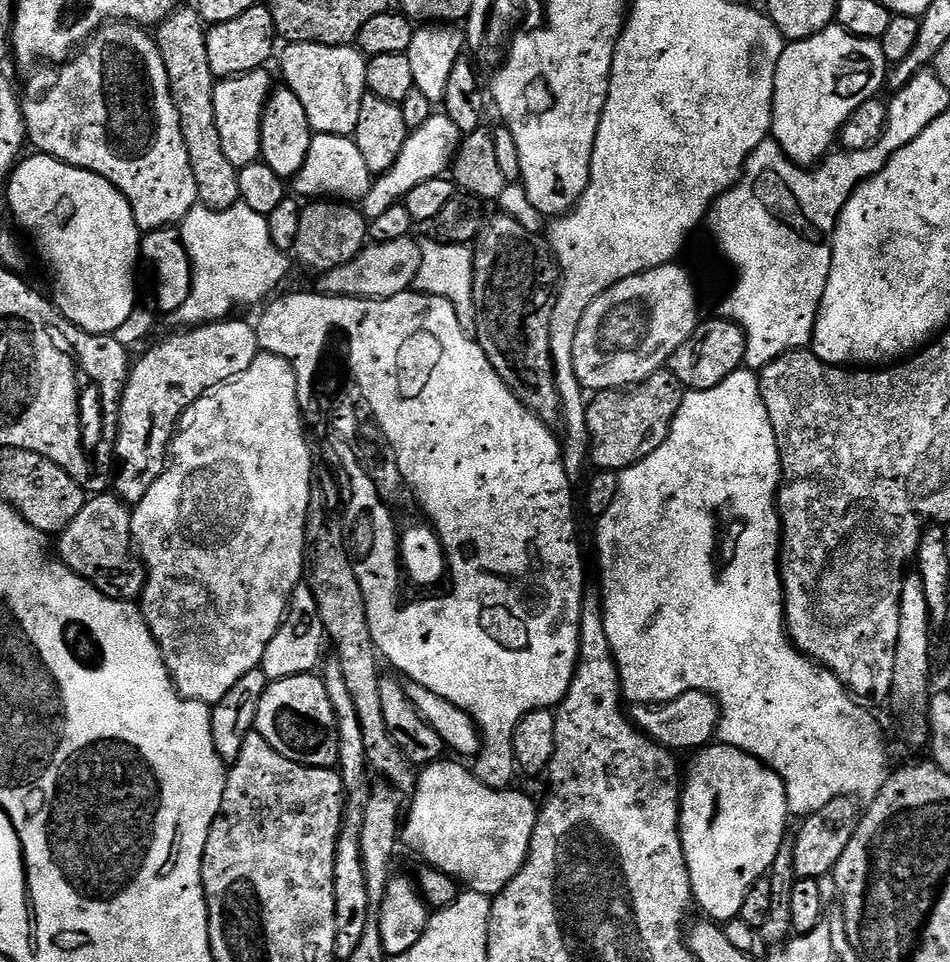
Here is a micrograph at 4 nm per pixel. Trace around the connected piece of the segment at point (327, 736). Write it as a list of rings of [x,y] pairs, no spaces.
[[[307,672],[294,678],[271,681],[258,702],[254,730],[262,734],[262,738],[266,738],[282,758],[290,758],[290,762],[330,769],[335,769],[340,763],[336,715],[319,675]]]

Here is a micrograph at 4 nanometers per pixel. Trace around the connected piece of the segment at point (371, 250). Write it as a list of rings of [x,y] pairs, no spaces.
[[[407,235],[385,244],[369,243],[348,264],[340,265],[334,270],[323,273],[319,277],[319,291],[323,292],[325,296],[345,296],[346,298],[358,298],[359,300],[385,300],[394,294],[409,291],[415,285],[416,275],[420,269],[421,245],[419,243],[415,244],[412,239],[411,235]]]

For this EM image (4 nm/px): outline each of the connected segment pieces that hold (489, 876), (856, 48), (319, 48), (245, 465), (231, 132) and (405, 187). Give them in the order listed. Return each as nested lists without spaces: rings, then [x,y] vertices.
[[[448,758],[441,759],[439,762],[427,765],[416,777],[416,791],[411,793],[410,800],[412,805],[407,805],[406,815],[402,820],[402,844],[409,848],[412,852],[424,856],[423,863],[425,865],[437,868],[439,872],[444,872],[452,877],[453,880],[459,882],[467,891],[477,892],[478,894],[486,894],[490,898],[496,897],[500,891],[508,885],[522,870],[522,866],[528,861],[528,851],[530,850],[530,838],[534,834],[534,826],[536,825],[536,814],[538,811],[537,801],[532,801],[524,792],[512,792],[513,790],[497,790],[488,788],[482,782],[478,782],[478,778],[471,771],[468,772],[460,764],[451,764]]]
[[[839,26],[826,27],[805,40],[791,41],[776,67],[771,139],[778,142],[793,164],[819,164],[837,143],[840,127],[850,114],[885,87],[889,71],[878,40],[858,38]]]
[[[288,44],[285,49],[280,56],[283,83],[298,94],[313,133],[351,137],[358,126],[358,114],[368,86],[365,57],[355,47],[343,44]]]
[[[261,352],[254,358],[254,362],[250,362],[246,370],[242,370],[242,374],[214,386],[180,415],[178,431],[173,436],[172,443],[168,445],[168,459],[163,474],[134,505],[132,539],[146,569],[142,593],[144,621],[148,623],[154,642],[158,642],[162,658],[172,675],[173,684],[187,700],[214,705],[226,698],[226,694],[230,694],[230,689],[238,683],[238,678],[250,674],[250,670],[260,666],[262,654],[266,654],[266,646],[270,646],[270,638],[274,638],[274,634],[280,629],[280,623],[284,620],[285,612],[288,611],[288,599],[292,597],[292,592],[305,575],[304,531],[314,487],[312,488],[312,452],[308,449],[307,438],[304,437],[304,423],[306,420],[300,410],[296,375],[290,362],[286,362],[286,358],[281,356]]]
[[[264,68],[241,76],[229,76],[217,83],[214,90],[214,122],[218,126],[218,138],[222,138],[222,151],[238,170],[260,160],[260,123],[273,91],[272,76]]]
[[[443,112],[424,121],[418,129],[416,127],[409,133],[406,144],[398,156],[397,162],[390,171],[381,173],[371,186],[362,201],[362,212],[367,219],[380,216],[392,205],[403,201],[410,190],[421,182],[443,175],[450,167],[452,159],[460,146],[462,134],[458,126],[451,122]]]

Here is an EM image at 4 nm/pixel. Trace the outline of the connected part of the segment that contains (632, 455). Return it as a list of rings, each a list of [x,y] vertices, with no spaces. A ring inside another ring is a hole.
[[[665,366],[631,388],[595,393],[588,400],[586,414],[591,463],[596,463],[597,469],[619,474],[654,454],[670,434],[670,426],[678,414],[678,406],[682,406],[685,391],[684,384],[678,382],[676,375]]]

